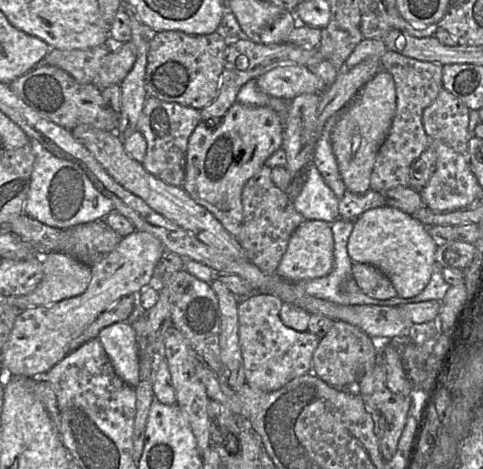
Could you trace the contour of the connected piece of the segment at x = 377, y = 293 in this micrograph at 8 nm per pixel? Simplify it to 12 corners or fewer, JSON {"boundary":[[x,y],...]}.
{"boundary":[[353,262],[352,274],[372,298],[398,296],[391,281],[372,265]]}

